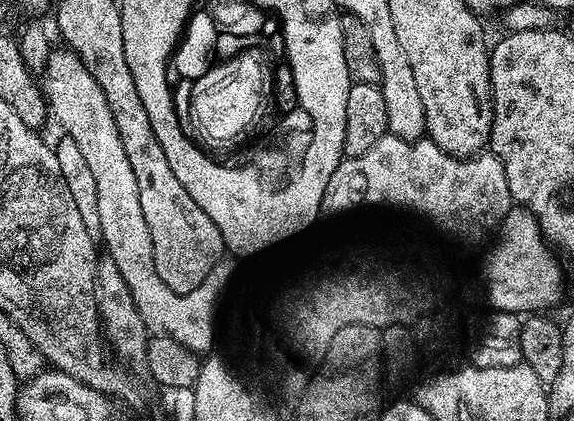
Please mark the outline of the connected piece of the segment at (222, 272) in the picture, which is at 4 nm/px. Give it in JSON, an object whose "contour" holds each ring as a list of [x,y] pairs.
{"contour":[[[69,49],[51,50],[50,59],[46,62],[44,68],[44,76],[46,75],[46,83],[44,79],[44,94],[48,102],[48,111],[51,116],[58,118],[58,123],[63,128],[61,129],[65,134],[72,137],[72,141],[76,141],[76,145],[80,145],[80,149],[84,152],[85,159],[88,160],[88,166],[92,169],[92,178],[96,181],[96,205],[98,206],[98,223],[100,230],[100,239],[106,242],[104,247],[105,254],[112,257],[112,261],[116,261],[116,269],[120,269],[120,277],[124,277],[124,285],[128,285],[128,289],[132,293],[132,301],[136,301],[136,309],[140,313],[140,317],[145,321],[147,328],[153,329],[155,332],[163,335],[170,335],[176,341],[180,341],[180,345],[184,345],[189,351],[195,353],[209,352],[210,346],[214,343],[214,322],[218,319],[218,298],[222,295],[222,290],[226,287],[226,282],[230,279],[230,271],[225,267],[222,261],[214,264],[210,274],[206,276],[205,282],[202,286],[196,288],[193,293],[189,295],[181,295],[172,289],[168,289],[168,285],[164,285],[164,281],[160,281],[160,277],[156,273],[156,265],[154,264],[154,254],[152,253],[152,233],[148,233],[148,221],[144,221],[144,212],[140,210],[140,189],[136,189],[136,173],[132,173],[132,164],[128,161],[128,153],[124,153],[124,141],[120,141],[120,133],[116,129],[116,121],[112,117],[112,109],[108,109],[108,101],[104,95],[104,89],[97,84],[96,77],[92,75],[89,68],[86,67],[84,61],[76,54],[76,52]]]}

